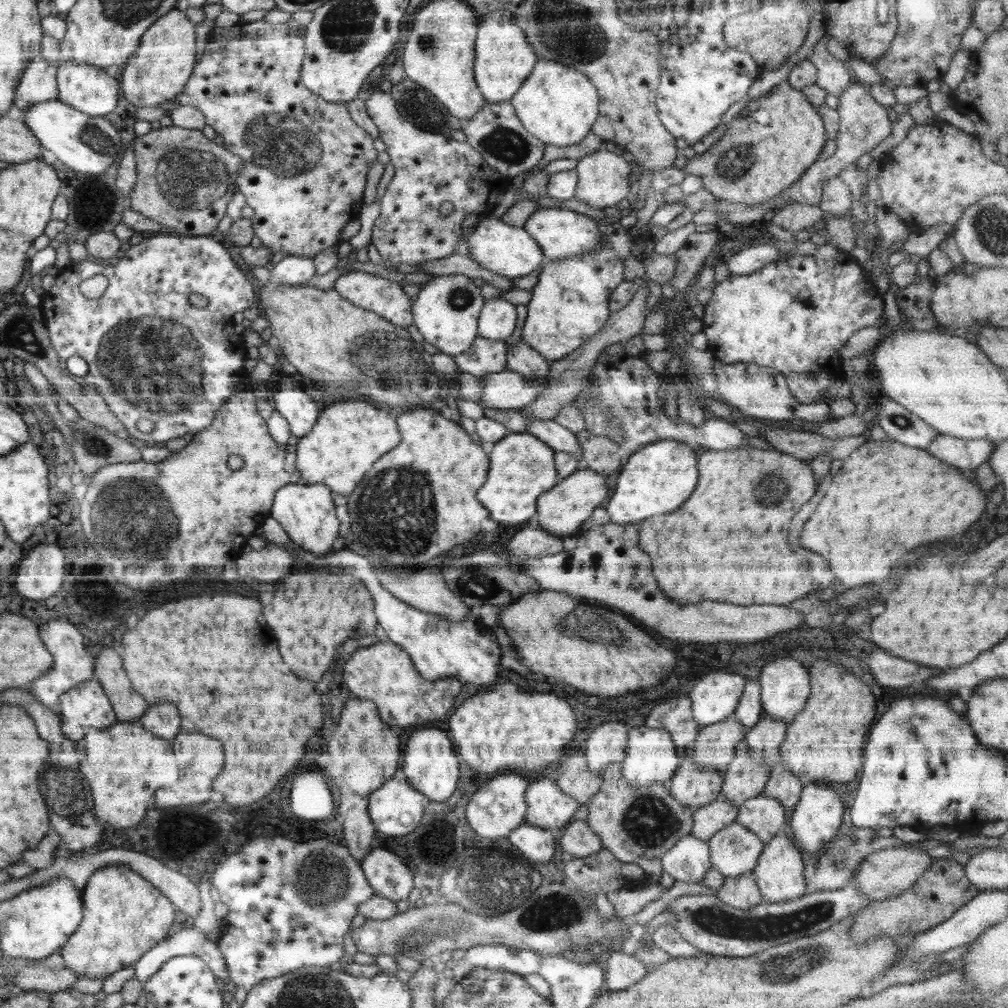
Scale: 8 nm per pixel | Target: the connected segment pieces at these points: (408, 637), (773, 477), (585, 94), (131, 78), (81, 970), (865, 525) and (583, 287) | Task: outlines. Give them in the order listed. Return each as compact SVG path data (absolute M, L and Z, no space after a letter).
M272 517L266 518L261 525L259 538L295 552L298 559L304 560L305 563L310 562L320 564L320 566L324 566L324 564L344 566L344 572L354 574L356 578L360 576L360 580L366 584L368 592L374 596L374 604L376 604L374 612L378 616L378 624L386 631L387 640L399 644L411 656L416 670L426 680L434 682L440 679L462 678L478 687L494 685L494 681L498 677L497 666L500 664L502 650L496 640L496 635L479 618L477 610L468 613L462 622L457 623L450 622L437 614L418 610L408 603L402 602L378 584L372 570L368 572L368 566L370 566L368 558L358 556L356 552L350 552L350 550L332 552L332 554L317 557L311 552L296 547L283 526Z
M748 445L728 450L699 450L698 456L700 478L692 496L676 512L644 519L637 524L638 546L649 554L660 590L681 605L700 600L732 602L740 606L790 604L808 594L812 590L810 564L790 550L786 536L792 516L816 492L816 480L809 463L778 449L763 450Z
M546 59L536 61L532 72L510 101L523 127L546 145L565 147L578 144L591 133L592 124L599 115L599 94L594 83L585 74L576 72L574 68Z
M172 9L164 15L164 20L144 36L144 48L132 56L132 64L126 64L122 72L123 97L136 108L162 106L162 102L175 98L182 92L192 71L196 60L196 36L194 24L186 18L184 12Z
M120 864L94 872L82 890L82 897L83 921L60 952L66 966L86 978L106 978L138 962L158 940L166 938L174 924L176 910L170 898L146 877Z
M894 439L872 440L861 444L843 460L836 472L832 486L818 504L818 510L808 518L802 532L802 546L814 552L822 552L826 560L852 558L856 554L882 554L882 552L908 552L920 544L944 540L948 536L964 532L972 522L980 518L986 508L986 492L976 482L964 478L943 460L932 456L925 449L912 448Z
M607 236L599 251L592 251L583 255L569 256L563 259L546 259L542 262L542 269L537 284L531 290L532 298L527 307L528 312L524 323L522 340L529 347L540 353L544 360L550 363L564 359L570 352L574 352L586 339L593 337L611 315L608 300L614 289L624 281L624 263L615 255L612 243Z

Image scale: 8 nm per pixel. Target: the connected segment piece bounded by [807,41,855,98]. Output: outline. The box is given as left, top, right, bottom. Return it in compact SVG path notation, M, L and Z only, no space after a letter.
M820 41L814 44L807 59L817 68L815 83L829 94L839 98L850 83L855 81L848 64L836 59Z

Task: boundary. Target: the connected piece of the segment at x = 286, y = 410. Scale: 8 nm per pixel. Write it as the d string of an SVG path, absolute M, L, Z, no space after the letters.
M282 378L280 390L274 394L275 410L288 422L294 436L302 438L308 434L318 421L318 406L314 400L302 390L300 382Z

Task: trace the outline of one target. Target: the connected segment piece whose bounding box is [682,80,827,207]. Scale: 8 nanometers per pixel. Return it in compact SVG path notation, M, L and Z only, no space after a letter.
M786 80L773 87L768 94L750 101L745 109L725 127L720 140L705 153L688 159L688 164L686 168L682 168L682 171L686 175L699 176L703 186L715 197L729 203L741 202L750 207L774 199L795 183L810 166L819 161L826 141L825 126L822 117L817 113L816 106L802 94L802 91L792 88Z

